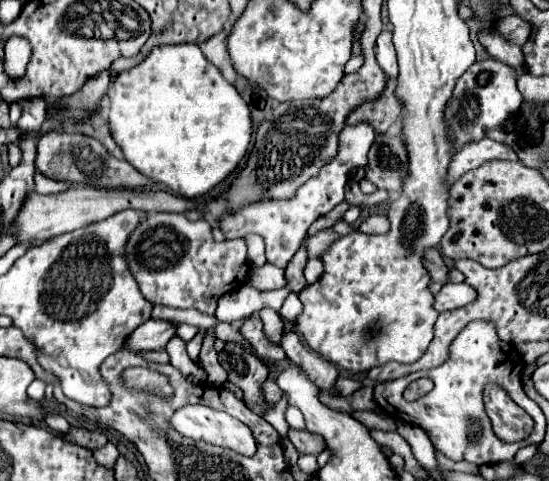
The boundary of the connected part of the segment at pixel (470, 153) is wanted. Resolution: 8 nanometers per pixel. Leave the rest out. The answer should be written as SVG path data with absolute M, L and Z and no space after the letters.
M490 138L466 144L456 152L456 156L448 168L450 170L448 184L454 184L464 172L478 168L480 164L484 164L488 160L516 160L516 152L512 150L512 146L490 140Z

